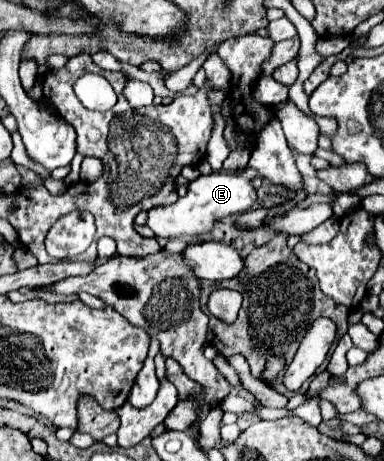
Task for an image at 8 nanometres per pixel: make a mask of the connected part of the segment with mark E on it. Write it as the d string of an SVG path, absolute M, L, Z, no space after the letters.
M209 174L199 176L187 188L185 196L179 196L175 204L157 206L149 210L147 226L155 232L157 238L171 240L171 238L195 238L209 234L217 222L223 218L243 214L255 202L255 188L251 186L251 178L247 174L233 176L233 174Z

